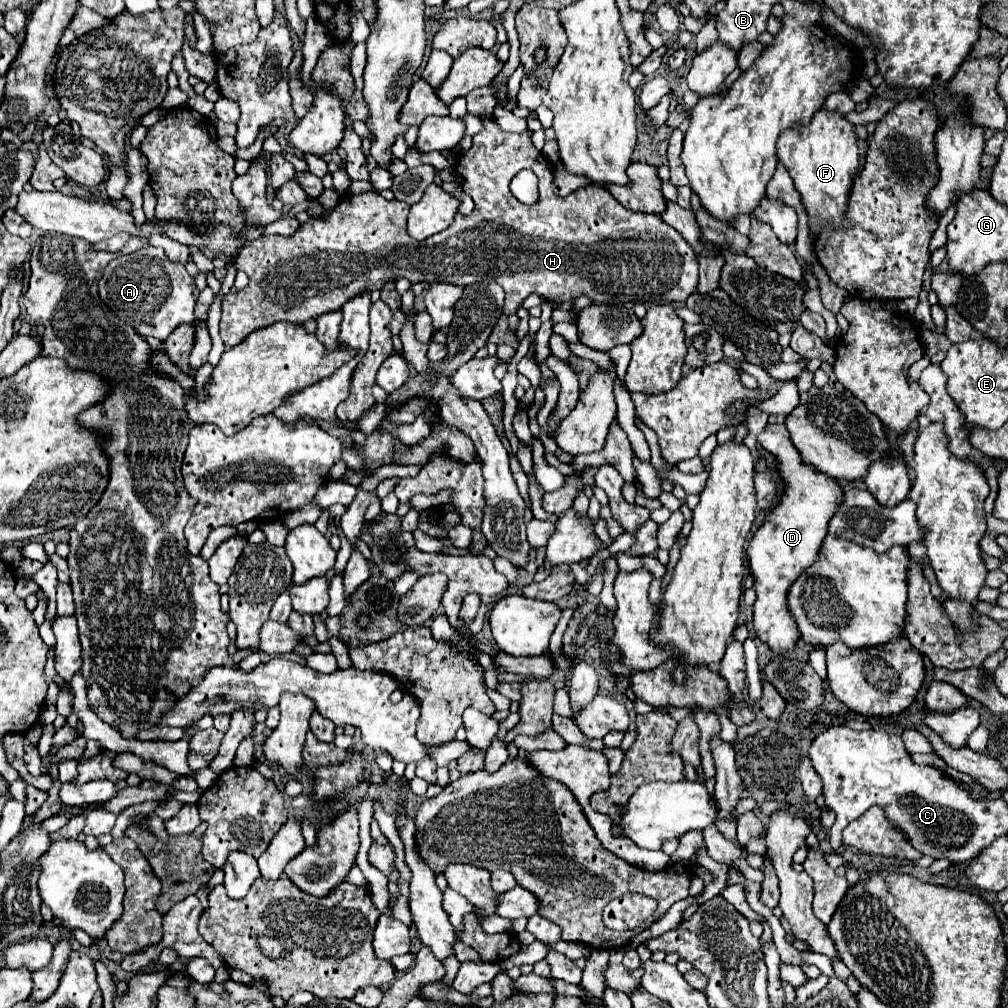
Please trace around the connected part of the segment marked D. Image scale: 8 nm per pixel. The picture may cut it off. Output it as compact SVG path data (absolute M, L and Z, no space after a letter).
M767 425L757 439L763 449L779 459L779 473L785 479L787 489L781 497L781 503L767 515L765 523L753 535L747 549L749 569L755 577L753 589L757 591L757 601L753 605L753 627L757 637L765 645L769 645L773 653L785 655L791 653L799 641L799 629L789 611L787 593L797 581L799 573L815 563L821 541L827 535L829 517L837 511L837 505L841 503L841 487L835 479L825 477L823 473L801 461L799 451L791 443L785 425Z

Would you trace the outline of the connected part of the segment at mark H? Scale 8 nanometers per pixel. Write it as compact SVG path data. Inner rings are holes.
M487 117L485 119L485 129L477 135L473 135L473 147L459 155L459 159L455 161L455 173L457 177L461 179L459 185L463 187L463 191L475 201L475 209L473 213L469 215L463 215L463 213L457 213L453 225L449 225L449 229L445 229L445 233L437 233L437 237L429 237L425 241L415 241L413 237L409 237L409 233L405 231L405 225L407 225L407 211L409 211L409 205L405 205L403 201L387 201L385 197L381 197L379 193L375 191L369 191L369 193L363 193L363 195L345 195L341 197L341 201L337 203L337 207L325 215L325 217L311 217L307 223L301 223L299 229L295 231L295 235L289 235L289 237L283 237L283 235L271 235L271 237L259 237L251 243L247 243L239 255L237 255L237 269L239 271L245 271L247 277L249 277L249 285L241 291L237 291L235 295L227 295L223 299L223 315L221 315L221 339L225 345L233 347L237 345L241 339L245 339L245 335L249 335L251 331L255 329L263 329L263 327L269 327L277 321L289 321L289 323L297 323L297 325L303 325L305 321L309 319L319 319L323 313L331 313L331 311L339 311L349 299L365 293L365 291L375 291L375 289L381 289L389 279L399 279L399 277L405 277L409 279L411 283L419 283L419 281L425 281L425 283L451 283L451 285L459 285L459 287L467 287L467 285L473 285L473 283L479 283L479 281L495 281L499 283L507 297L505 297L505 305L503 305L503 315L515 315L517 309L521 307L521 303L529 297L529 295L539 295L547 301L557 301L557 303L563 303L563 301L573 301L581 295L589 297L593 303L597 305L603 305L603 303L647 303L647 301L685 301L695 289L697 289L697 255L695 251L691 249L691 245L675 231L675 229L669 229L669 225L665 225L665 221L661 221L659 215L647 215L647 213L635 213L635 211L629 211L625 209L619 201L615 201L615 197L601 185L587 185L587 187L581 187L579 191L573 191L569 193L567 197L557 197L553 193L553 165L543 157L541 151L537 151L531 143L531 135L529 133L505 133L499 129L499 125ZM521 169L531 169L537 177L539 177L539 201L533 203L533 205L525 205L525 203L519 203L513 193L509 191L509 183L511 179L517 175L517 171Z

